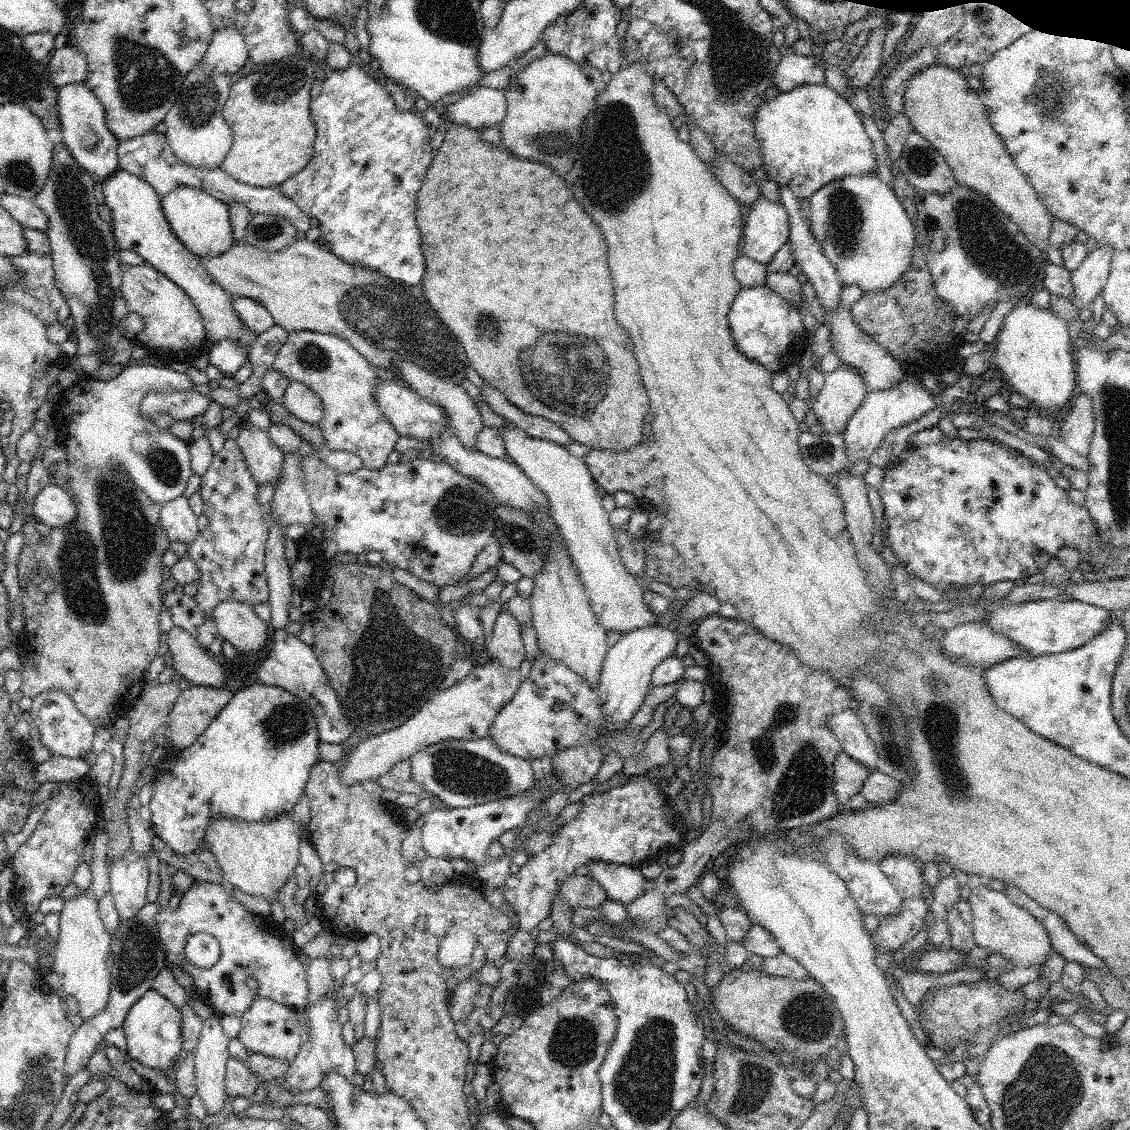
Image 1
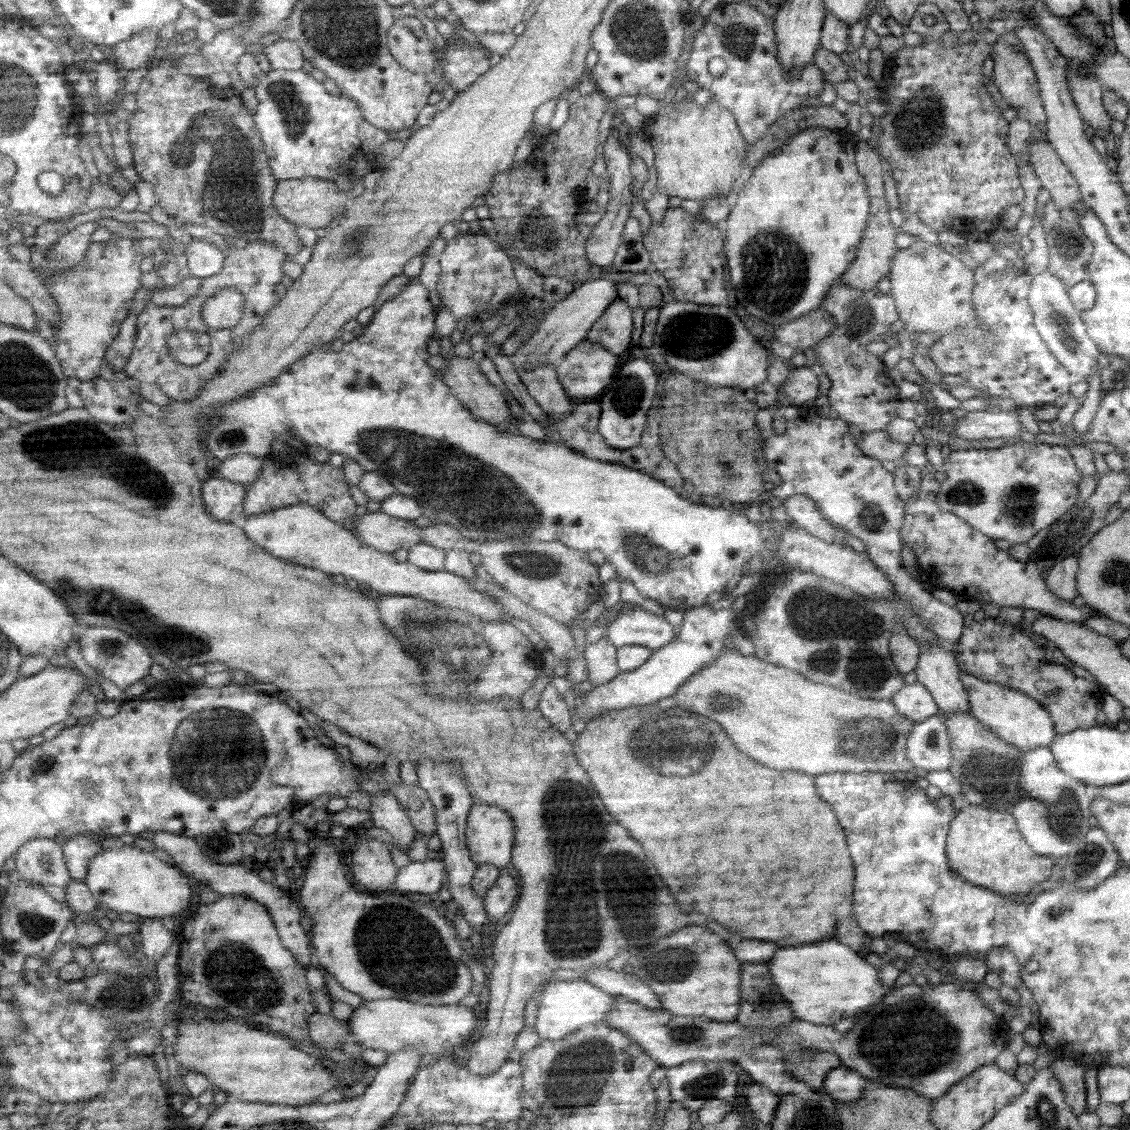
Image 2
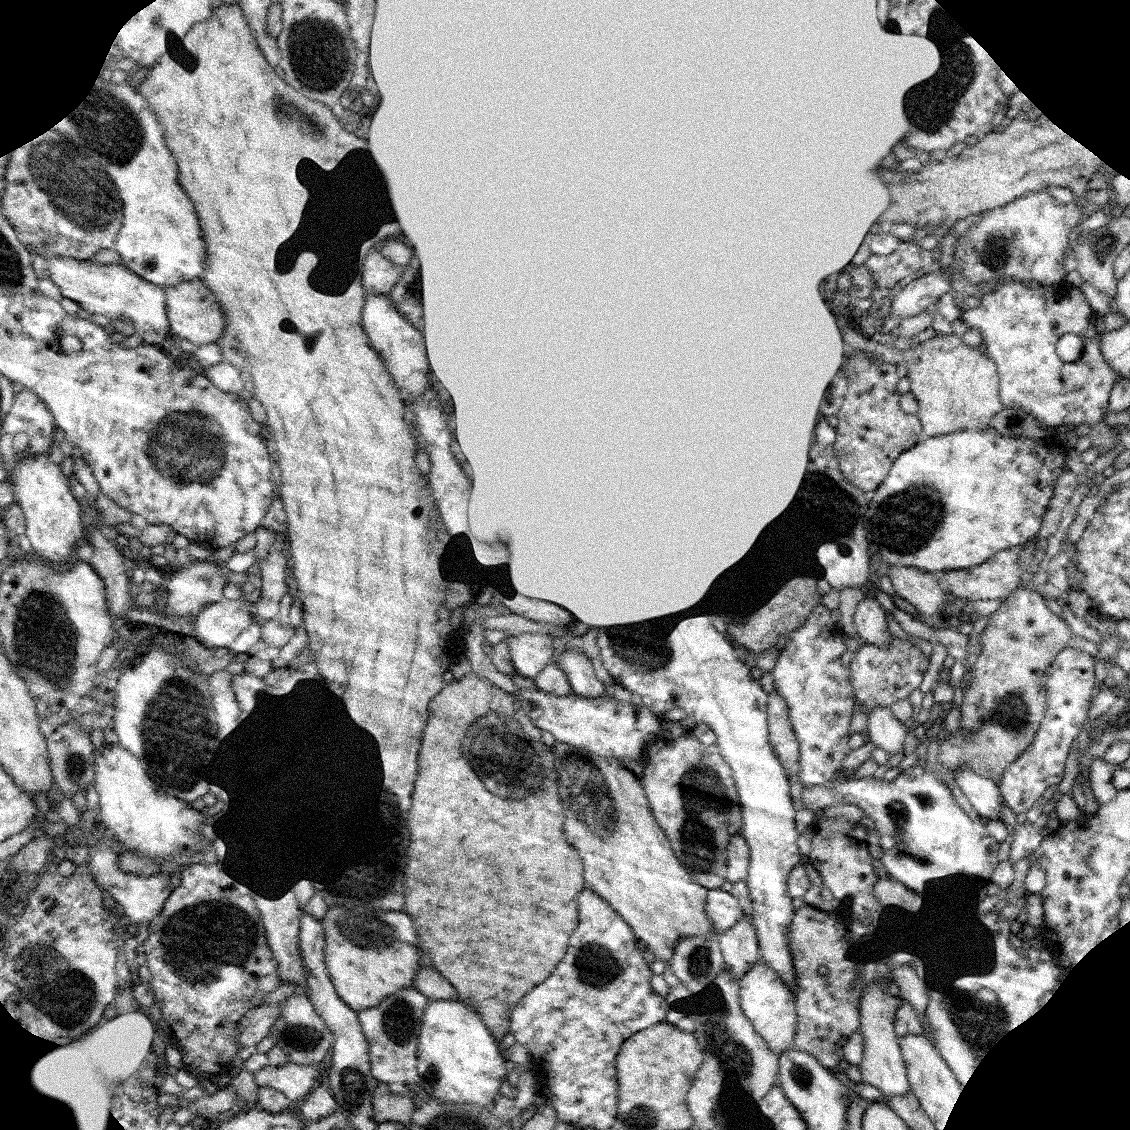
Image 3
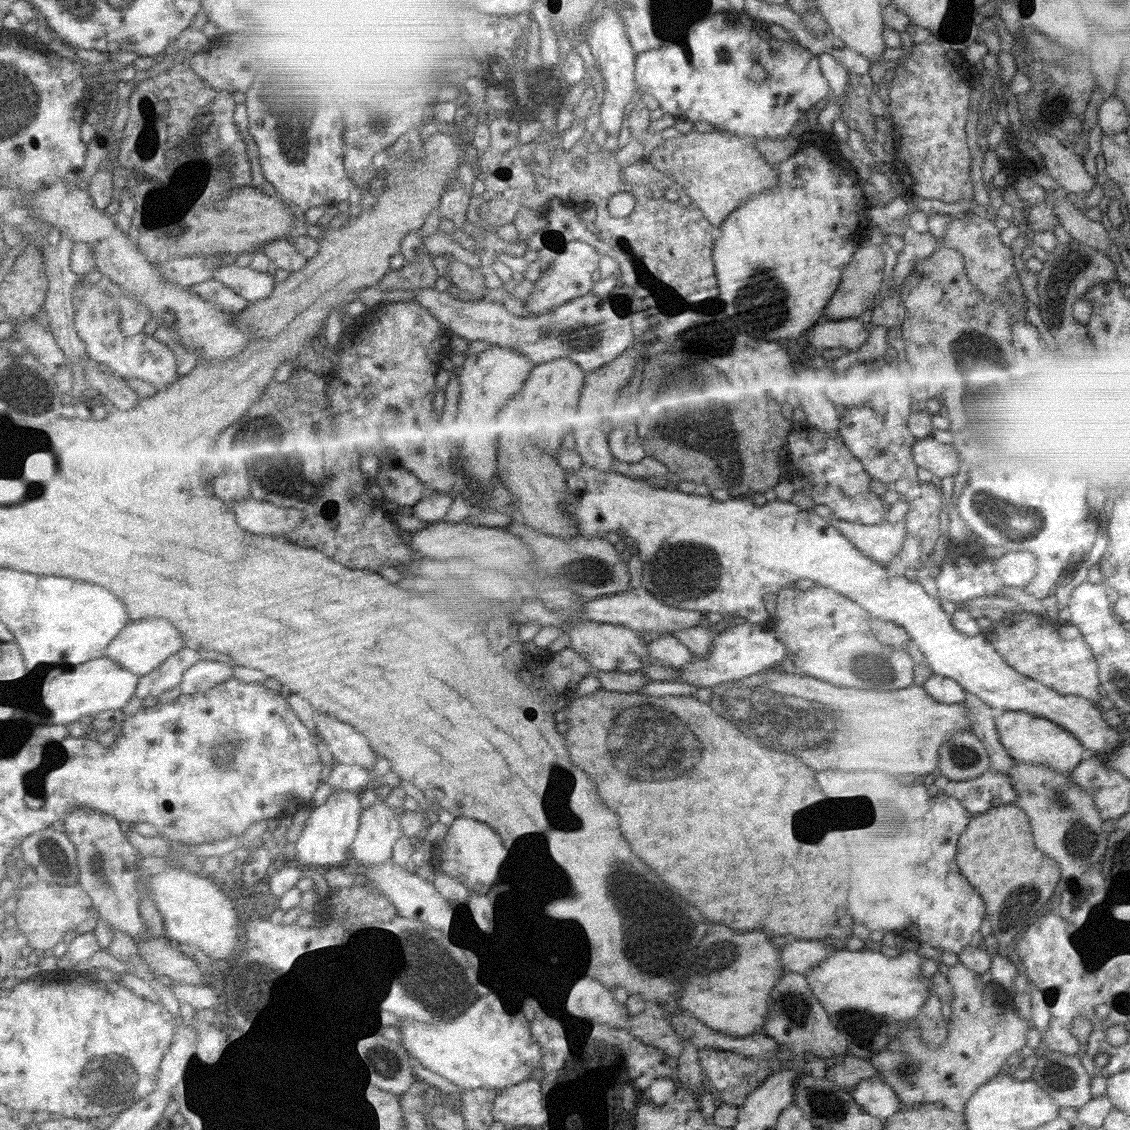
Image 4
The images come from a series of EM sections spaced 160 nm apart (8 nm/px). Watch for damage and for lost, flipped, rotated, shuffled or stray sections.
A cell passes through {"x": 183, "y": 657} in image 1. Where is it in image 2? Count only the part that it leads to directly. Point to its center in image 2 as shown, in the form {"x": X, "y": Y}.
{"x": 804, "y": 332}

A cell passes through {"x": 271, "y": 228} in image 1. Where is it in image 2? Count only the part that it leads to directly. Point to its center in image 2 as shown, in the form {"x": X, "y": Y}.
{"x": 928, "y": 747}

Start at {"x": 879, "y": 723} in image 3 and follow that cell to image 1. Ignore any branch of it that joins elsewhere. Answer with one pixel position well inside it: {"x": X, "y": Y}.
{"x": 179, "y": 520}

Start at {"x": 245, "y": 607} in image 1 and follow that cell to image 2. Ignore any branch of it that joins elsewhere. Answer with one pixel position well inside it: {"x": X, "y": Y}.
{"x": 802, "y": 385}

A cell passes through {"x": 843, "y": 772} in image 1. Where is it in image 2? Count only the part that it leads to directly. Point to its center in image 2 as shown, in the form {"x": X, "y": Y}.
{"x": 225, "y": 500}

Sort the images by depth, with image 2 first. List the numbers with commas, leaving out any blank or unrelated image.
2, 3, 4, 1

